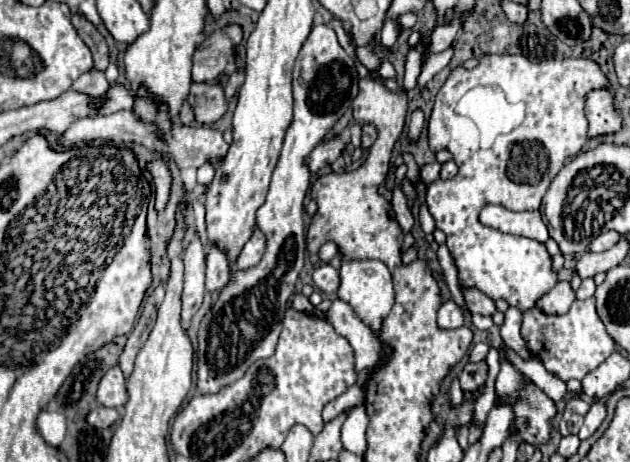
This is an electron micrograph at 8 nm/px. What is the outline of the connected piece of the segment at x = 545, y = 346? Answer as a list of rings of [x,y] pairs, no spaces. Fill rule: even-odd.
[[[594,298],[576,300],[568,314],[548,316],[538,308],[524,312],[522,336],[536,358],[542,360],[546,370],[554,372],[564,382],[570,378],[582,380],[590,370],[602,364],[614,352],[614,340],[608,336],[602,320],[596,314]]]

